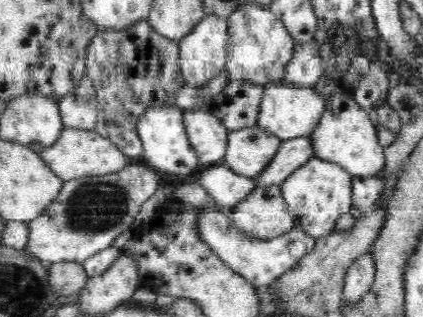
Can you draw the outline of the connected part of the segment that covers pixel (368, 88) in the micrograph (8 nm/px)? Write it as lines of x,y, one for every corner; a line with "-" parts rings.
372,62
369,71
360,81
359,87
355,89
353,96
355,101
368,113
371,124
378,131
381,121
377,116
376,107
380,102
387,100
389,91
389,77
387,67
380,65
380,62

